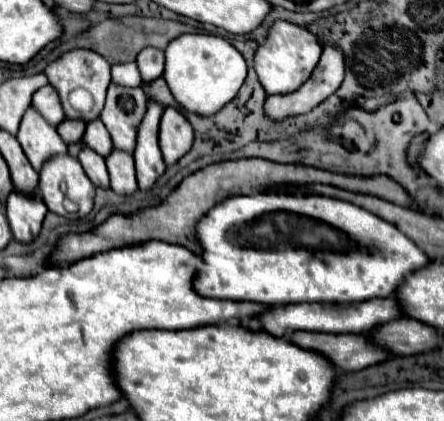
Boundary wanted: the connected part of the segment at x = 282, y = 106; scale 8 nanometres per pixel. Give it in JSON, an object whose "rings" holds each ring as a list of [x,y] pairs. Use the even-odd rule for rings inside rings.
{"rings":[[[324,46],[320,62],[312,70],[304,86],[300,86],[290,94],[268,96],[264,110],[272,120],[306,114],[322,100],[326,100],[330,94],[334,94],[342,84],[342,80],[344,80],[342,50],[338,50],[338,46]]]}

